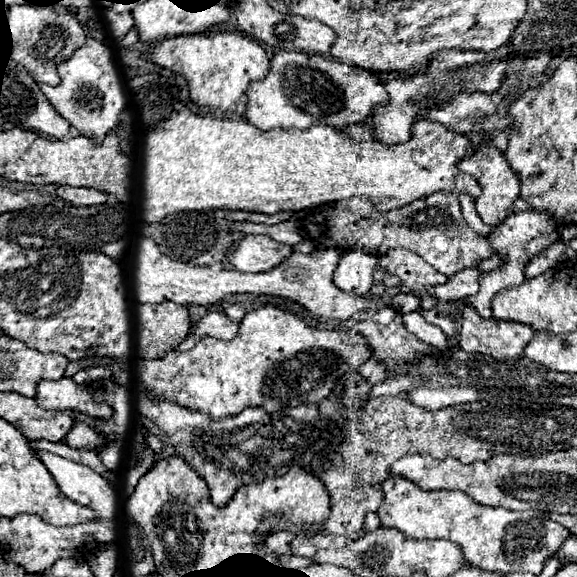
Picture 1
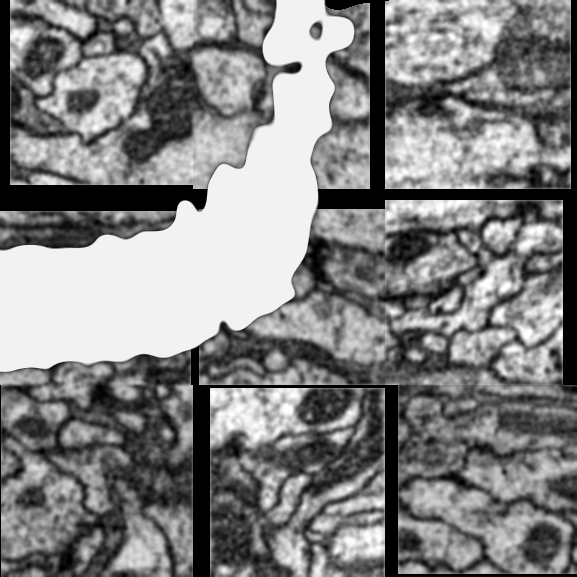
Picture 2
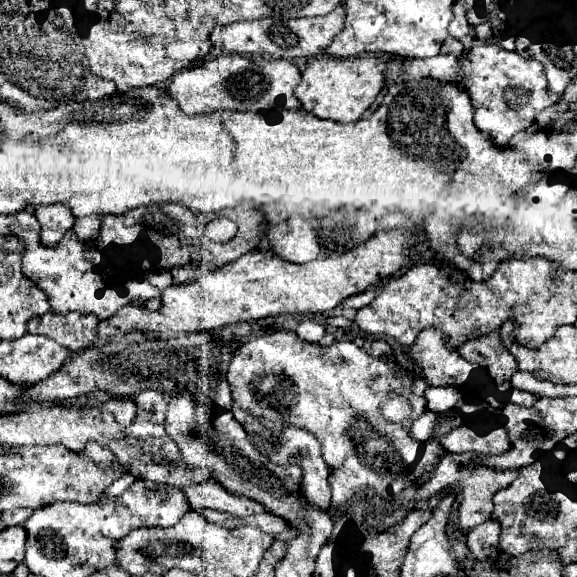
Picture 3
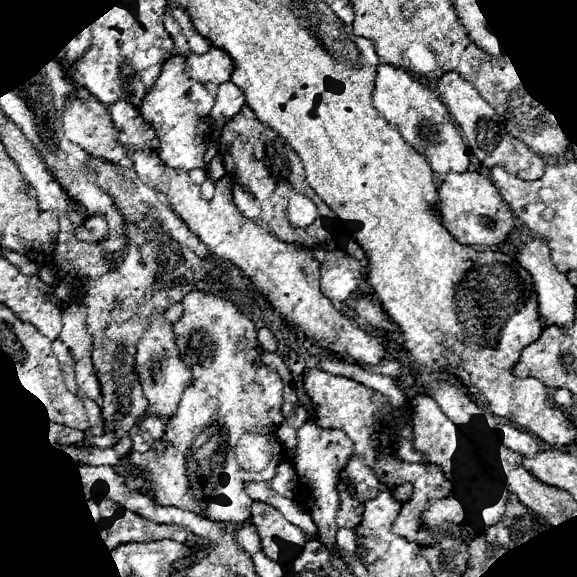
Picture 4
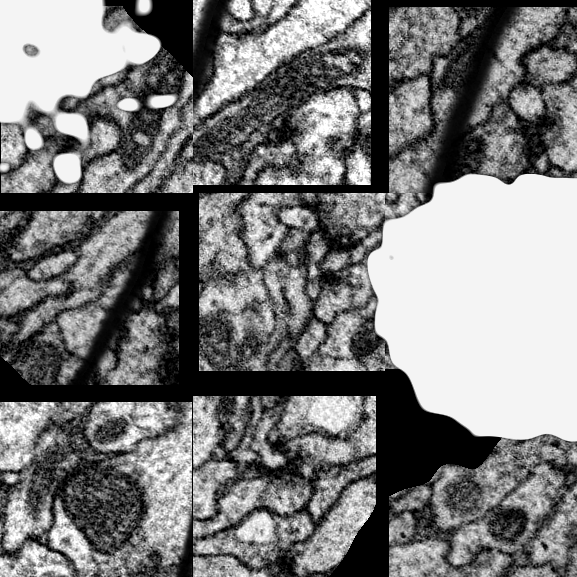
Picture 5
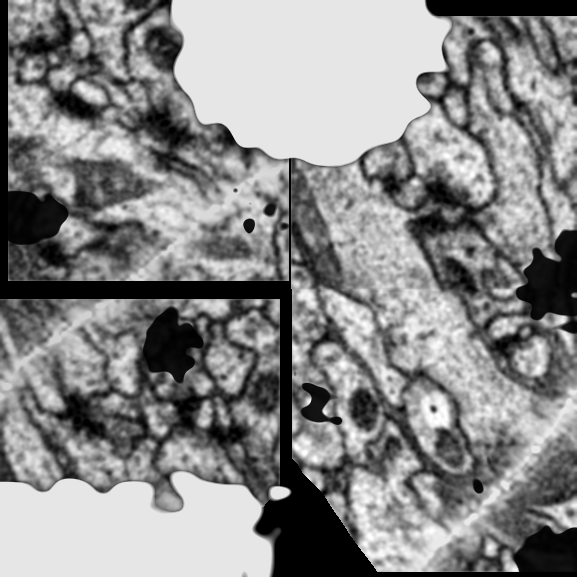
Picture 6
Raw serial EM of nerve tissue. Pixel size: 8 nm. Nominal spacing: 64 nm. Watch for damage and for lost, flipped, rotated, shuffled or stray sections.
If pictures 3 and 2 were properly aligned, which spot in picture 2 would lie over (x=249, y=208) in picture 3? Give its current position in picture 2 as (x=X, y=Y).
(x=329, y=249)

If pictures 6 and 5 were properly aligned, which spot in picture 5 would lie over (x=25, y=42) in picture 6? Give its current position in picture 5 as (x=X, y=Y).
(x=325, y=205)

